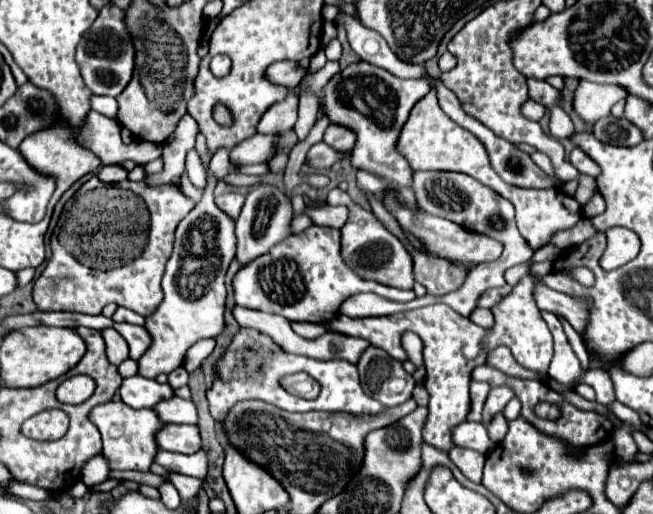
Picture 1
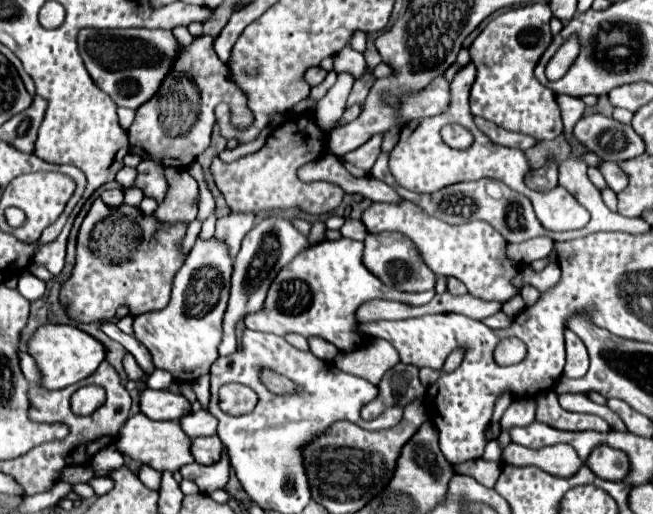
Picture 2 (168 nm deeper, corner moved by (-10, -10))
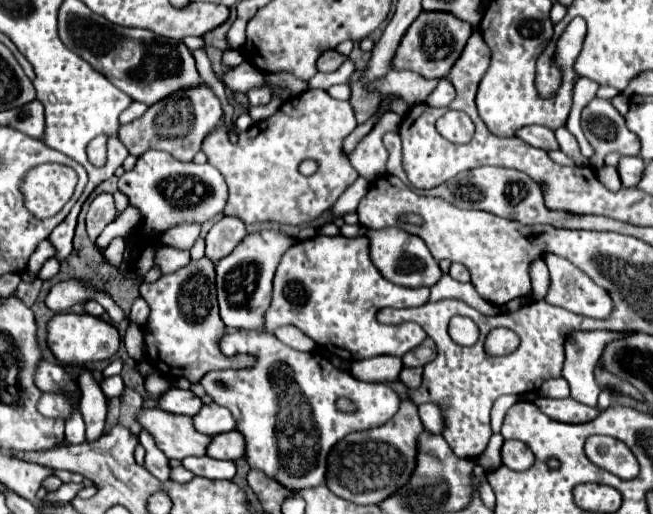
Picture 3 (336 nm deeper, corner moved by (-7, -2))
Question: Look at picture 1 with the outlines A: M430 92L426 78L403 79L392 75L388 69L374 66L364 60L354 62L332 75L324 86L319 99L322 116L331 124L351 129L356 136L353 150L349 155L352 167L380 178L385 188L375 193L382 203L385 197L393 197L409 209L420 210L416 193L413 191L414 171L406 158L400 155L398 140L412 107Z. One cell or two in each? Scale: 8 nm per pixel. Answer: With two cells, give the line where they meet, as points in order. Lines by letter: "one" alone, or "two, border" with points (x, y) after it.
A: one

